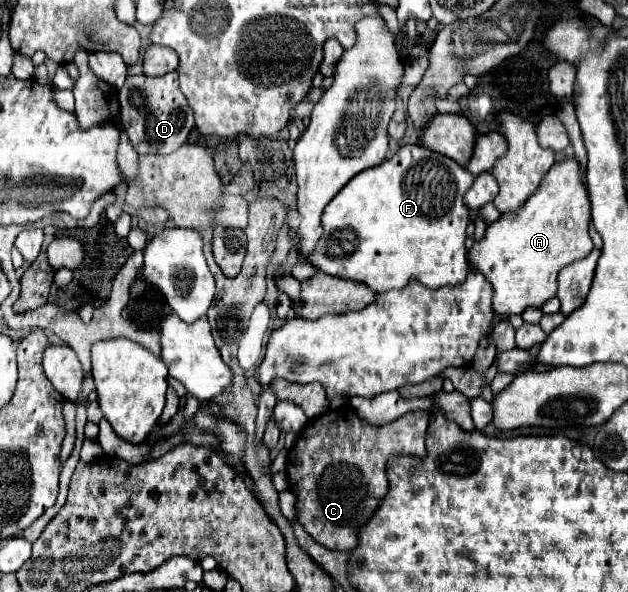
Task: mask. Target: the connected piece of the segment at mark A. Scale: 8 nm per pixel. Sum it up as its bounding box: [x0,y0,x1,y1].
[468,159,594,319]

